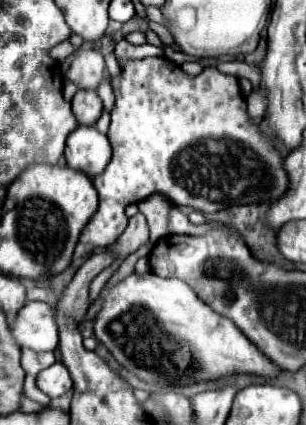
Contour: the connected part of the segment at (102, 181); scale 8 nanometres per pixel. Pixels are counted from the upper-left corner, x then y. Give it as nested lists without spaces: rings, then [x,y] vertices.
[[[146,57],[140,61],[126,61],[120,77],[112,79],[112,89],[116,103],[110,111],[112,123],[108,139],[114,153],[106,169],[92,179],[100,195],[100,207],[82,229],[74,259],[86,257],[94,247],[112,245],[126,229],[126,205],[140,203],[154,193],[166,195],[168,201],[178,207],[186,205],[202,213],[214,213],[232,205],[272,203],[286,191],[288,179],[282,167],[282,155],[258,133],[258,127],[248,121],[246,101],[240,95],[236,77],[224,75],[216,67],[208,67],[200,75],[190,77],[180,65],[166,57]]]

